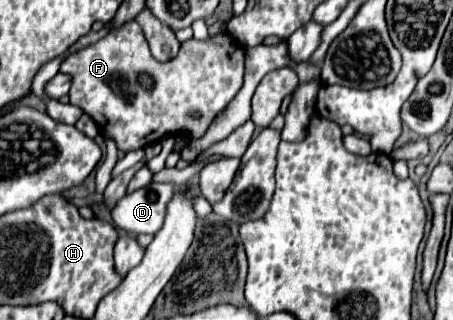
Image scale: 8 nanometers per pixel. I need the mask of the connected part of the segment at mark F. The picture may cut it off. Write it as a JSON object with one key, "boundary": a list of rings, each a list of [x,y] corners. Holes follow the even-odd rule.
{"boundary":[[[131,20],[109,32],[97,44],[67,58],[59,72],[71,76],[71,104],[95,120],[103,140],[113,140],[117,150],[129,152],[159,142],[169,134],[185,134],[191,142],[203,138],[213,118],[225,110],[237,90],[241,90],[245,50],[241,50],[241,46],[235,48],[229,34],[219,32],[203,42],[191,38],[181,44],[173,60],[157,62],[151,56],[141,26]],[[139,74],[151,76],[153,86],[149,90],[139,84]],[[193,110],[201,112],[199,120],[191,118]]]}

